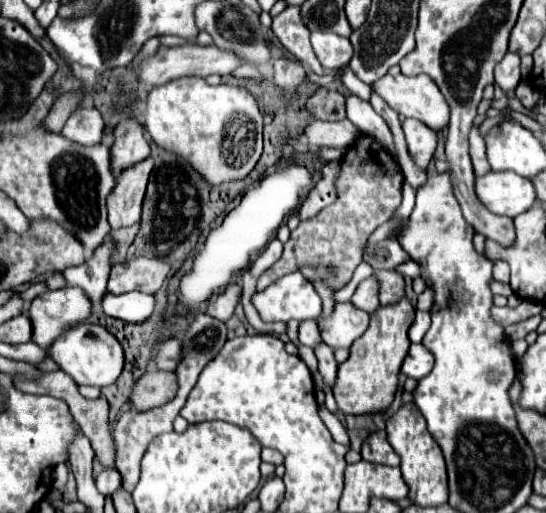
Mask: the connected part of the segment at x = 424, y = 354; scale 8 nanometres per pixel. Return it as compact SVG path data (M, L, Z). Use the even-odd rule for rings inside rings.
M412 344L410 346L410 352L404 360L404 366L402 366L402 372L410 378L424 378L426 374L430 374L434 366L434 356L428 348L424 348L424 344Z

